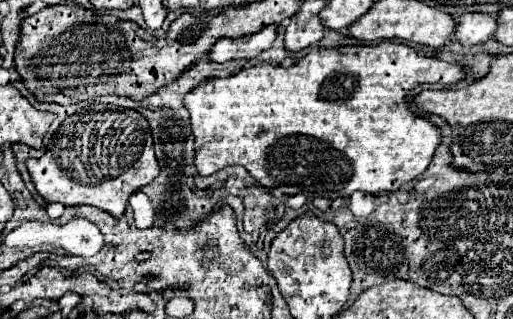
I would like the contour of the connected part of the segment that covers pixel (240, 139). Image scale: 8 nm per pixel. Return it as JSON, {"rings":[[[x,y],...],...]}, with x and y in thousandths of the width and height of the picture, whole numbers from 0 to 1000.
{"rings":[[[739,132],[739,138],[723,138],[723,144],[665,144],[665,150],[649,150],[649,157],[610,150],[595,182],[587,182],[583,194],[575,194],[563,213],[513,194],[513,201],[501,201],[501,207],[489,207],[489,213],[474,213],[466,232],[454,232],[446,245],[411,245],[411,251],[388,263],[380,282],[372,282],[361,301],[361,332],[372,357],[372,401],[376,401],[376,426],[380,426],[380,520],[384,520],[392,552],[411,552],[415,539],[427,539],[439,520],[466,514],[509,583],[528,589],[528,596],[548,596],[552,608],[563,608],[563,614],[591,608],[602,627],[622,621],[622,614],[641,621],[641,627],[680,621],[696,596],[715,602],[715,608],[770,602],[786,577],[801,571],[805,558],[813,558],[817,545],[825,545],[832,533],[852,458],[860,445],[860,408],[844,382],[836,382],[828,370],[817,370],[801,351],[801,339],[793,326],[793,288],[805,282],[813,263],[828,263],[828,257],[891,263],[903,245],[906,245],[906,219],[903,219],[899,201],[864,194],[856,182],[817,176],[801,144],[770,138],[770,132]]]}

